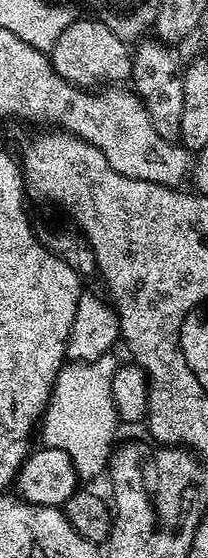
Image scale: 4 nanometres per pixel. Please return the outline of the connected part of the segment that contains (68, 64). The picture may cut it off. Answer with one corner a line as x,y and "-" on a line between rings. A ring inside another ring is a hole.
76,17
57,37
49,52
51,67
65,81
84,89
106,89
122,84
131,77
132,48
123,44
124,36
111,28
110,22

